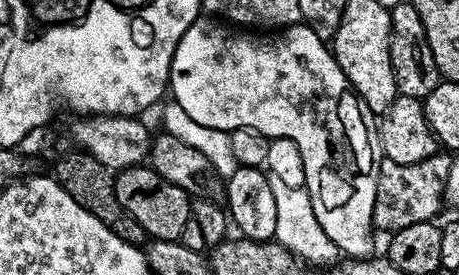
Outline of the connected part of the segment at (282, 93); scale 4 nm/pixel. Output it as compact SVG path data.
M211 16L196 18L175 49L171 61L169 94L175 97L176 104L187 113L184 115L190 121L205 128L226 132L237 128L253 128L269 139L293 140L293 144L297 144L301 151L301 160L305 160L305 189L311 198L317 224L325 228L325 236L329 236L329 240L333 240L336 248L348 259L366 259L366 254L371 250L371 217L379 179L377 115L351 89L328 43L319 38L311 26L289 26L268 33L271 34L268 38L258 38L255 34L258 33L240 32Z

